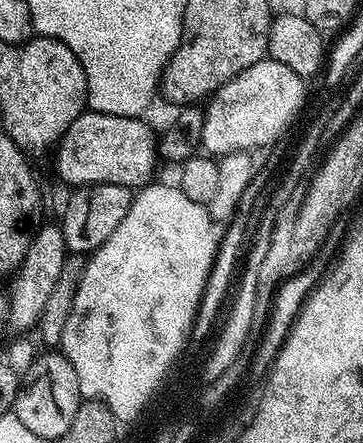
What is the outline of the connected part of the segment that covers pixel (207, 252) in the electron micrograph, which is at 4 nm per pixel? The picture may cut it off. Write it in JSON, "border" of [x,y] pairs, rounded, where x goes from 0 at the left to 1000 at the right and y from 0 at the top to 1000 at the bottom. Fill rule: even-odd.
{"border":[[[405,415],[366,440],[358,476],[353,488],[342,488],[342,497],[331,497],[331,515],[320,515],[320,524],[309,524],[309,533],[298,533],[298,542],[287,542],[275,562],[245,576],[237,612],[226,616],[226,630],[215,643],[209,677],[198,686],[190,713],[182,716],[165,774],[168,797],[182,804],[198,822],[198,831],[209,835],[209,849],[218,853],[218,880],[234,878],[240,889],[267,889],[273,896],[292,898],[292,905],[314,916],[314,926],[322,926],[325,935],[336,935],[331,953],[339,957],[372,950],[399,928],[408,914],[405,892],[413,889],[416,874],[435,865],[438,847],[457,835],[460,817],[482,817],[504,797],[501,770],[510,767],[523,736],[529,745],[548,716],[548,693],[556,688],[556,670],[576,632],[579,609],[601,576],[606,549],[606,528],[590,521],[598,519],[595,506],[581,499],[579,476],[570,467],[540,460],[540,451],[518,451],[518,442],[507,442],[507,433],[490,427],[488,418],[424,418]]]}

